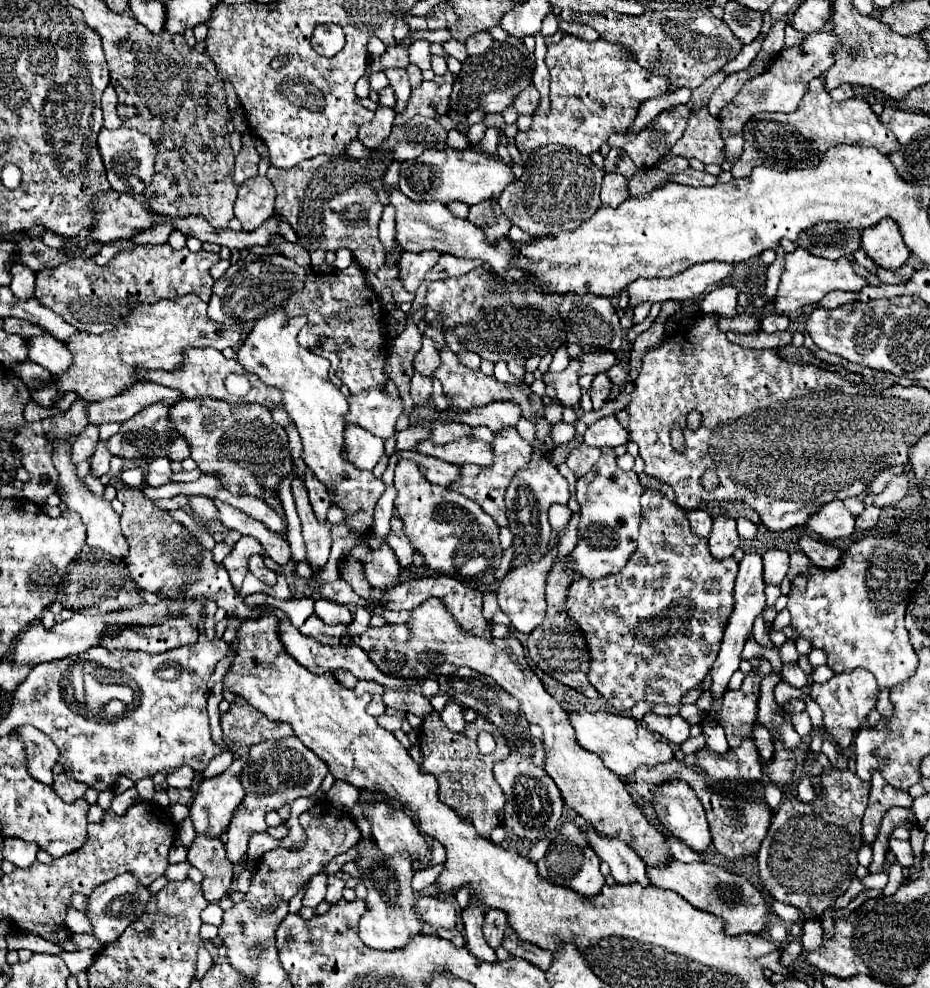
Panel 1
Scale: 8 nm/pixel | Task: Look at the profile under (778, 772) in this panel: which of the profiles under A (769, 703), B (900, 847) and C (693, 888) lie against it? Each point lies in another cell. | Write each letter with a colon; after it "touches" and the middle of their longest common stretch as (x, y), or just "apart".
A: touches (784, 745)
B: apart
C: apart

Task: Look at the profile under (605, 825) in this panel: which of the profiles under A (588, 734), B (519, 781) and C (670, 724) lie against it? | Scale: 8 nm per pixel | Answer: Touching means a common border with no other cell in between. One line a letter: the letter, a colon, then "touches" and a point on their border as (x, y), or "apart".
A: touches (591, 751)
B: touches (555, 785)
C: apart

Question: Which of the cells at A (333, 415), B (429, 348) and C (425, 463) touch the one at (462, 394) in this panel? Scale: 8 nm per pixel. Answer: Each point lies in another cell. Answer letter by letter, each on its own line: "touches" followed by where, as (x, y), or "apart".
A: apart
B: touches (439, 363)
C: apart

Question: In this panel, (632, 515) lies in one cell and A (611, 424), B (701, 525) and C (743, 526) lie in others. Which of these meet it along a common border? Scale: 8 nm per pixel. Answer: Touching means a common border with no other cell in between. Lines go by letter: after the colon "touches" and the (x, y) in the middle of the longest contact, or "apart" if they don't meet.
A: touches (608, 446)
B: apart
C: apart

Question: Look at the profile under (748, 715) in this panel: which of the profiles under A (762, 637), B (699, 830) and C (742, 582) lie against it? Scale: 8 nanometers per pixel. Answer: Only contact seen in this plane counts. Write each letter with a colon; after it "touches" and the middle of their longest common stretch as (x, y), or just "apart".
A: apart
B: apart
C: touches (720, 700)

